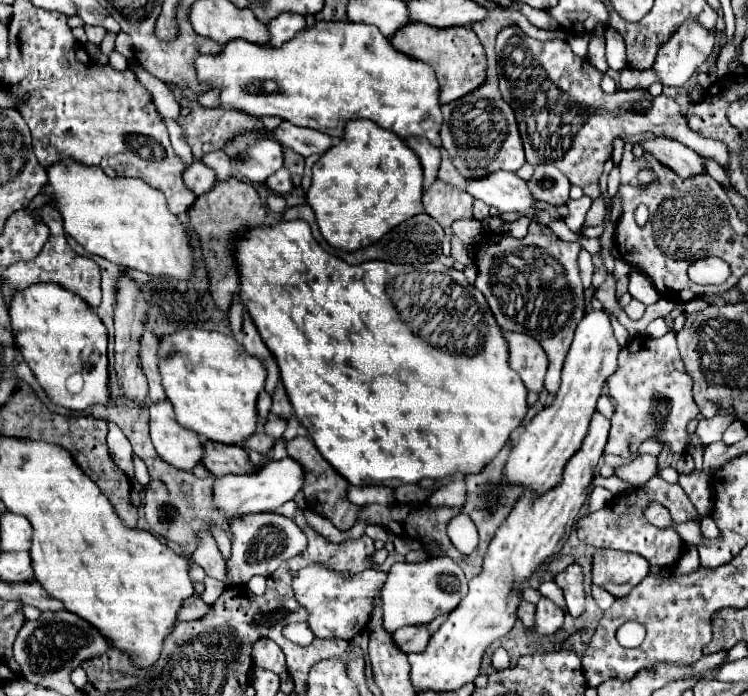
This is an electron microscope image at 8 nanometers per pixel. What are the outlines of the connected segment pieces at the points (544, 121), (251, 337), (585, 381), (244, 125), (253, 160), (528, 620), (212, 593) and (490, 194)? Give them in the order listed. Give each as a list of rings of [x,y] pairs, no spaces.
[[[508,27],[498,33],[496,39],[496,59],[498,59],[498,79],[500,79],[500,93],[504,101],[516,111],[516,123],[520,129],[520,137],[526,151],[526,161],[530,165],[540,163],[554,163],[572,185],[578,185],[584,195],[590,199],[600,197],[600,175],[604,171],[604,163],[612,157],[614,141],[628,139],[640,133],[652,133],[654,137],[676,139],[696,151],[700,157],[716,161],[724,171],[730,167],[728,147],[720,141],[706,139],[692,131],[686,123],[684,113],[680,111],[678,103],[670,97],[652,97],[648,91],[619,90],[617,95],[606,95],[600,89],[602,73],[588,63],[588,59],[576,57],[566,41],[538,41],[524,35],[518,27]]]
[[[244,313],[242,333],[244,333],[244,337],[242,337],[244,349],[246,349],[250,355],[256,355],[256,357],[264,363],[264,367],[266,367],[266,371],[268,371],[266,391],[268,391],[268,393],[274,393],[274,387],[276,387],[276,383],[280,381],[280,369],[278,369],[276,357],[274,357],[272,351],[264,345],[262,337],[260,337],[260,333],[258,333],[258,329],[256,329],[256,325],[254,325],[254,321],[250,319],[248,313]]]
[[[590,311],[580,321],[570,351],[564,361],[560,389],[554,401],[542,409],[524,429],[518,433],[518,439],[512,445],[508,461],[504,465],[504,479],[520,487],[520,495],[532,491],[532,495],[542,495],[552,487],[560,485],[562,471],[568,459],[580,449],[582,439],[586,437],[592,415],[596,413],[596,401],[602,393],[602,385],[616,371],[618,363],[618,343],[612,333],[610,317],[606,311]]]
[[[174,85],[166,86],[172,91],[175,99],[180,106],[189,106],[192,113],[188,117],[178,117],[180,127],[186,131],[188,135],[188,143],[192,147],[194,157],[202,157],[204,153],[222,149],[224,143],[228,143],[228,139],[232,139],[232,135],[236,135],[236,131],[264,131],[264,125],[258,119],[252,119],[250,115],[244,115],[244,111],[228,111],[228,109],[202,109],[198,105],[198,95],[189,89],[180,89]]]
[[[260,139],[256,147],[244,151],[244,159],[234,159],[234,169],[238,179],[250,183],[266,183],[266,179],[276,173],[284,163],[280,143],[272,139]]]
[[[522,603],[520,605],[520,611],[518,611],[518,619],[522,621],[522,625],[526,629],[532,629],[532,623],[534,623],[534,613],[536,613],[536,607],[532,603]]]
[[[206,577],[206,579],[204,579],[204,585],[206,585],[206,591],[204,591],[200,597],[202,597],[202,601],[206,601],[206,603],[214,603],[214,601],[222,595],[222,591],[224,591],[224,585],[222,585],[220,581],[212,579],[212,577]]]
[[[498,171],[482,179],[470,179],[466,183],[466,191],[484,201],[486,205],[496,207],[498,211],[514,211],[522,217],[538,223],[538,207],[534,207],[536,199],[528,191],[526,181],[522,181],[516,173]]]

